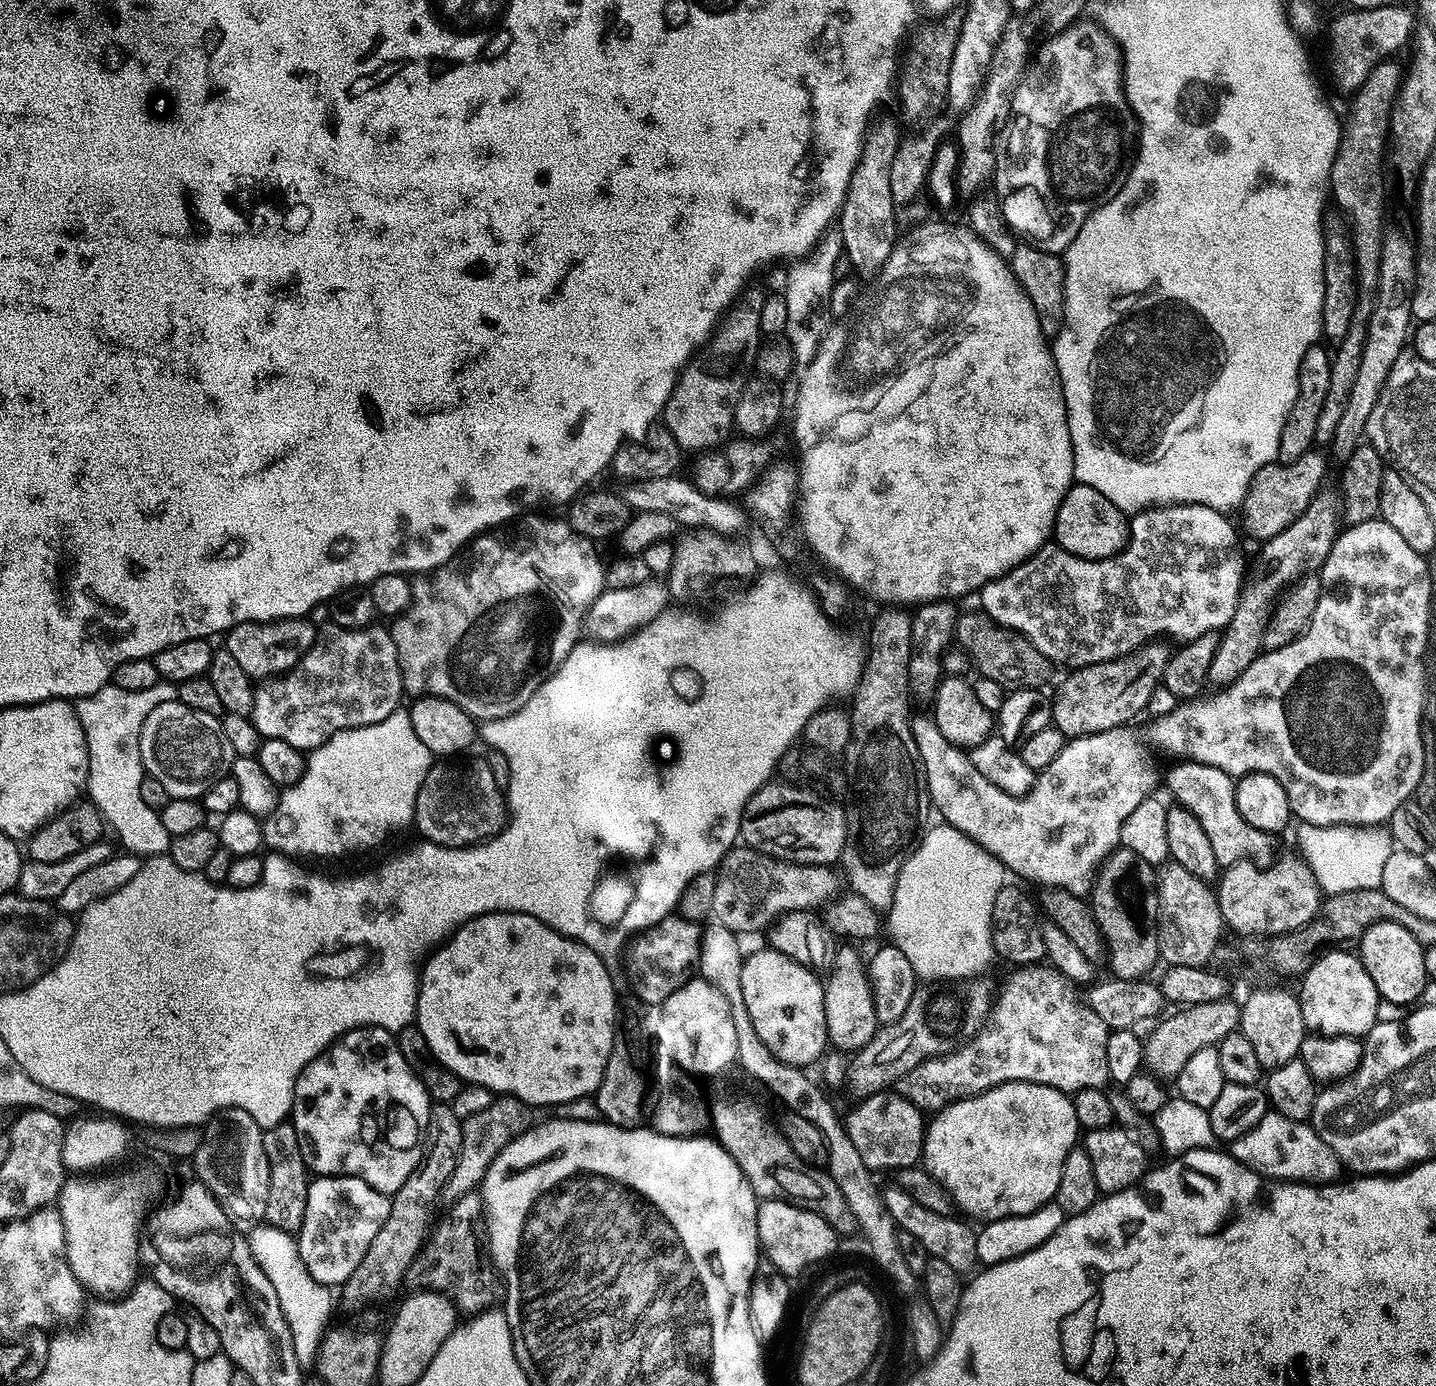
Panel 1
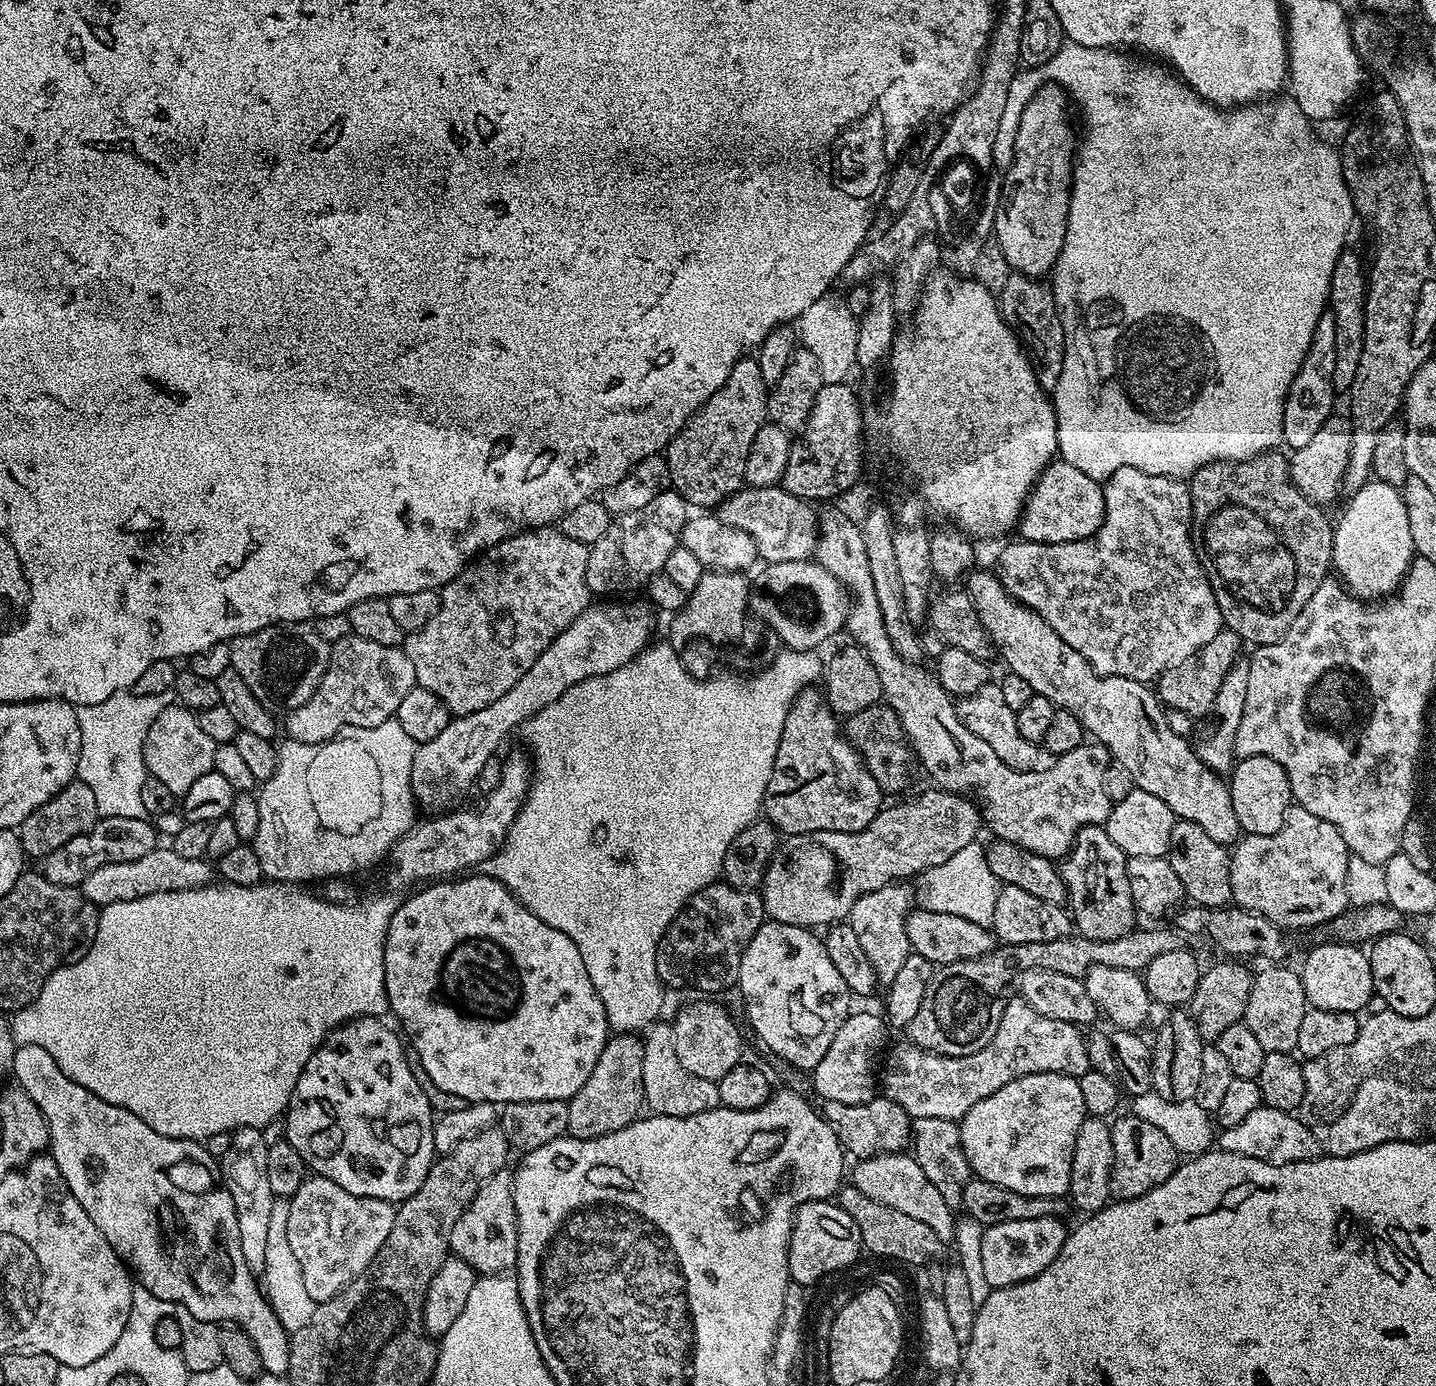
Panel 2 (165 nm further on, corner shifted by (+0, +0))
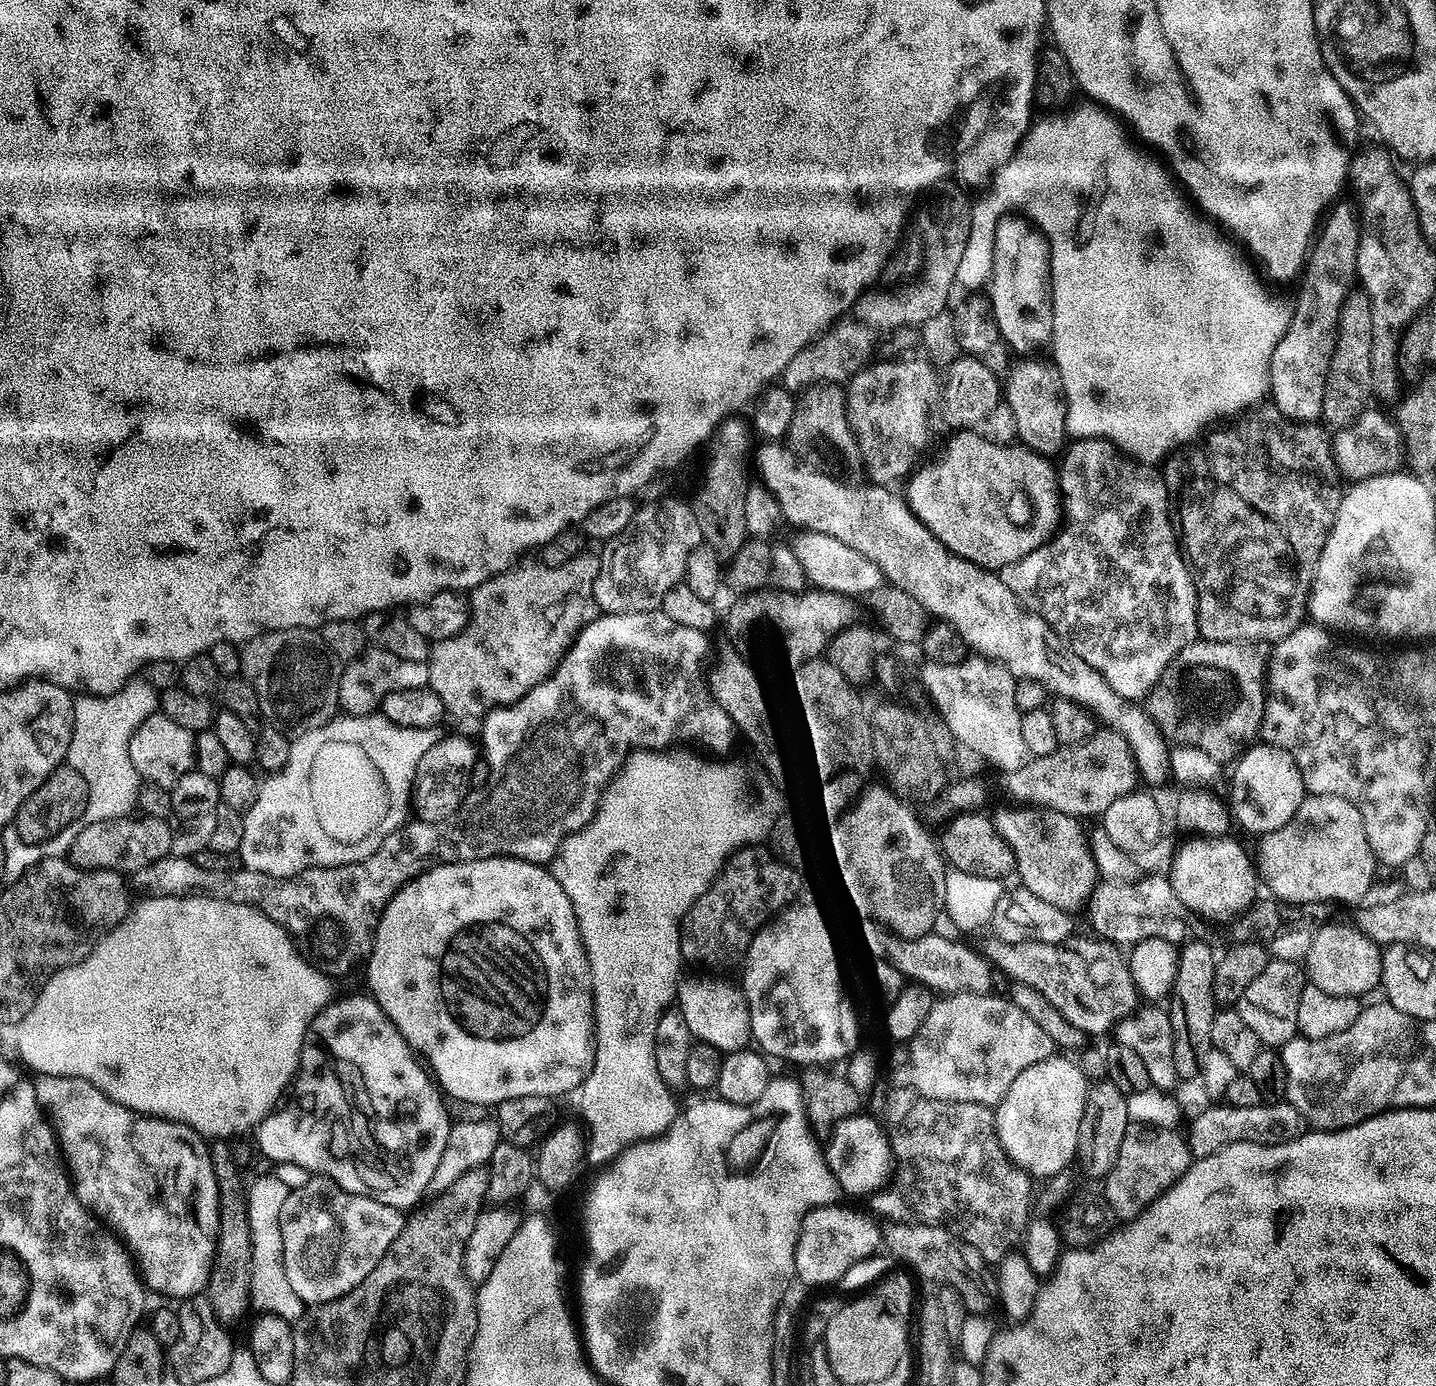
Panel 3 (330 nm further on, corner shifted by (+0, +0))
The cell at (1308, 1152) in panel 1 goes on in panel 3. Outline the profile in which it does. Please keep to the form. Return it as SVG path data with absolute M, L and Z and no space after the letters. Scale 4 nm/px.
M1223 1102L1208 1106L1192 1120L1186 1131L1188 1148L1193 1157L1209 1156L1222 1150L1226 1144L1254 1142L1255 1144L1285 1144L1303 1136L1306 1131L1304 1115L1287 1102L1262 1102L1258 1106L1230 1106Z

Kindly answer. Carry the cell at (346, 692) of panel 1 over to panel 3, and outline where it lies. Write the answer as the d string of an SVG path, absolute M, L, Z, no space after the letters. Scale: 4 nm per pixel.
M375 646L347 661L339 669L338 679L334 685L334 696L340 699L345 713L350 716L367 716L375 713L386 698L394 690L410 690L422 688L428 683L427 663L410 662L406 658L398 658L398 654L390 654Z

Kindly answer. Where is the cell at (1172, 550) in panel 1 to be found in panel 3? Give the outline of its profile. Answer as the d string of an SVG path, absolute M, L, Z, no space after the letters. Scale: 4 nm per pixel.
M1077 439L1067 445L1063 456L1064 461L1058 464L1058 479L1062 493L1062 527L1049 539L1047 544L1038 546L1030 554L1026 554L1026 558L1022 558L1018 562L1010 562L1005 568L999 569L998 575L1000 580L1013 591L1024 608L1041 616L1068 644L1069 648L1072 648L1083 662L1093 667L1113 690L1117 691L1124 699L1140 702L1160 681L1162 674L1168 669L1168 663L1187 644L1193 643L1198 636L1196 587L1192 582L1192 573L1188 571L1184 553L1180 550L1178 532L1174 527L1173 517L1170 515L1168 485L1157 473L1156 476L1152 473L1155 471L1149 465L1141 464L1122 454L1120 449L1115 444L1111 444L1109 440Z

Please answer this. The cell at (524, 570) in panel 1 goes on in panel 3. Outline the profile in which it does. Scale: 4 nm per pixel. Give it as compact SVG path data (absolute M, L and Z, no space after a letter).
M581 554L553 568L543 562L516 562L471 589L468 624L456 636L435 641L426 661L427 687L435 690L438 698L442 698L445 713L479 717L491 709L511 704L533 685L539 684L559 663L560 656L575 640L576 633L598 615L594 602L594 578L598 574L600 557L588 555Z

